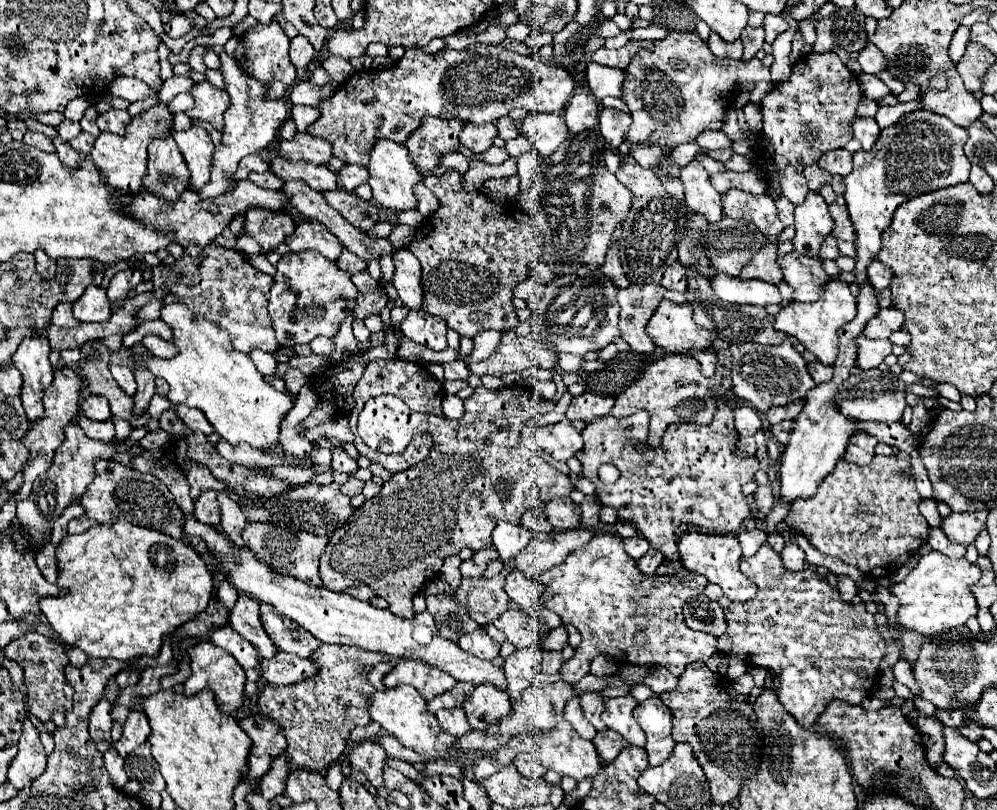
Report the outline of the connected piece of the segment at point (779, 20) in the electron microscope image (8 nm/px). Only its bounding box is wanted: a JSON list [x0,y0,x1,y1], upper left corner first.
[763,16,789,44]

